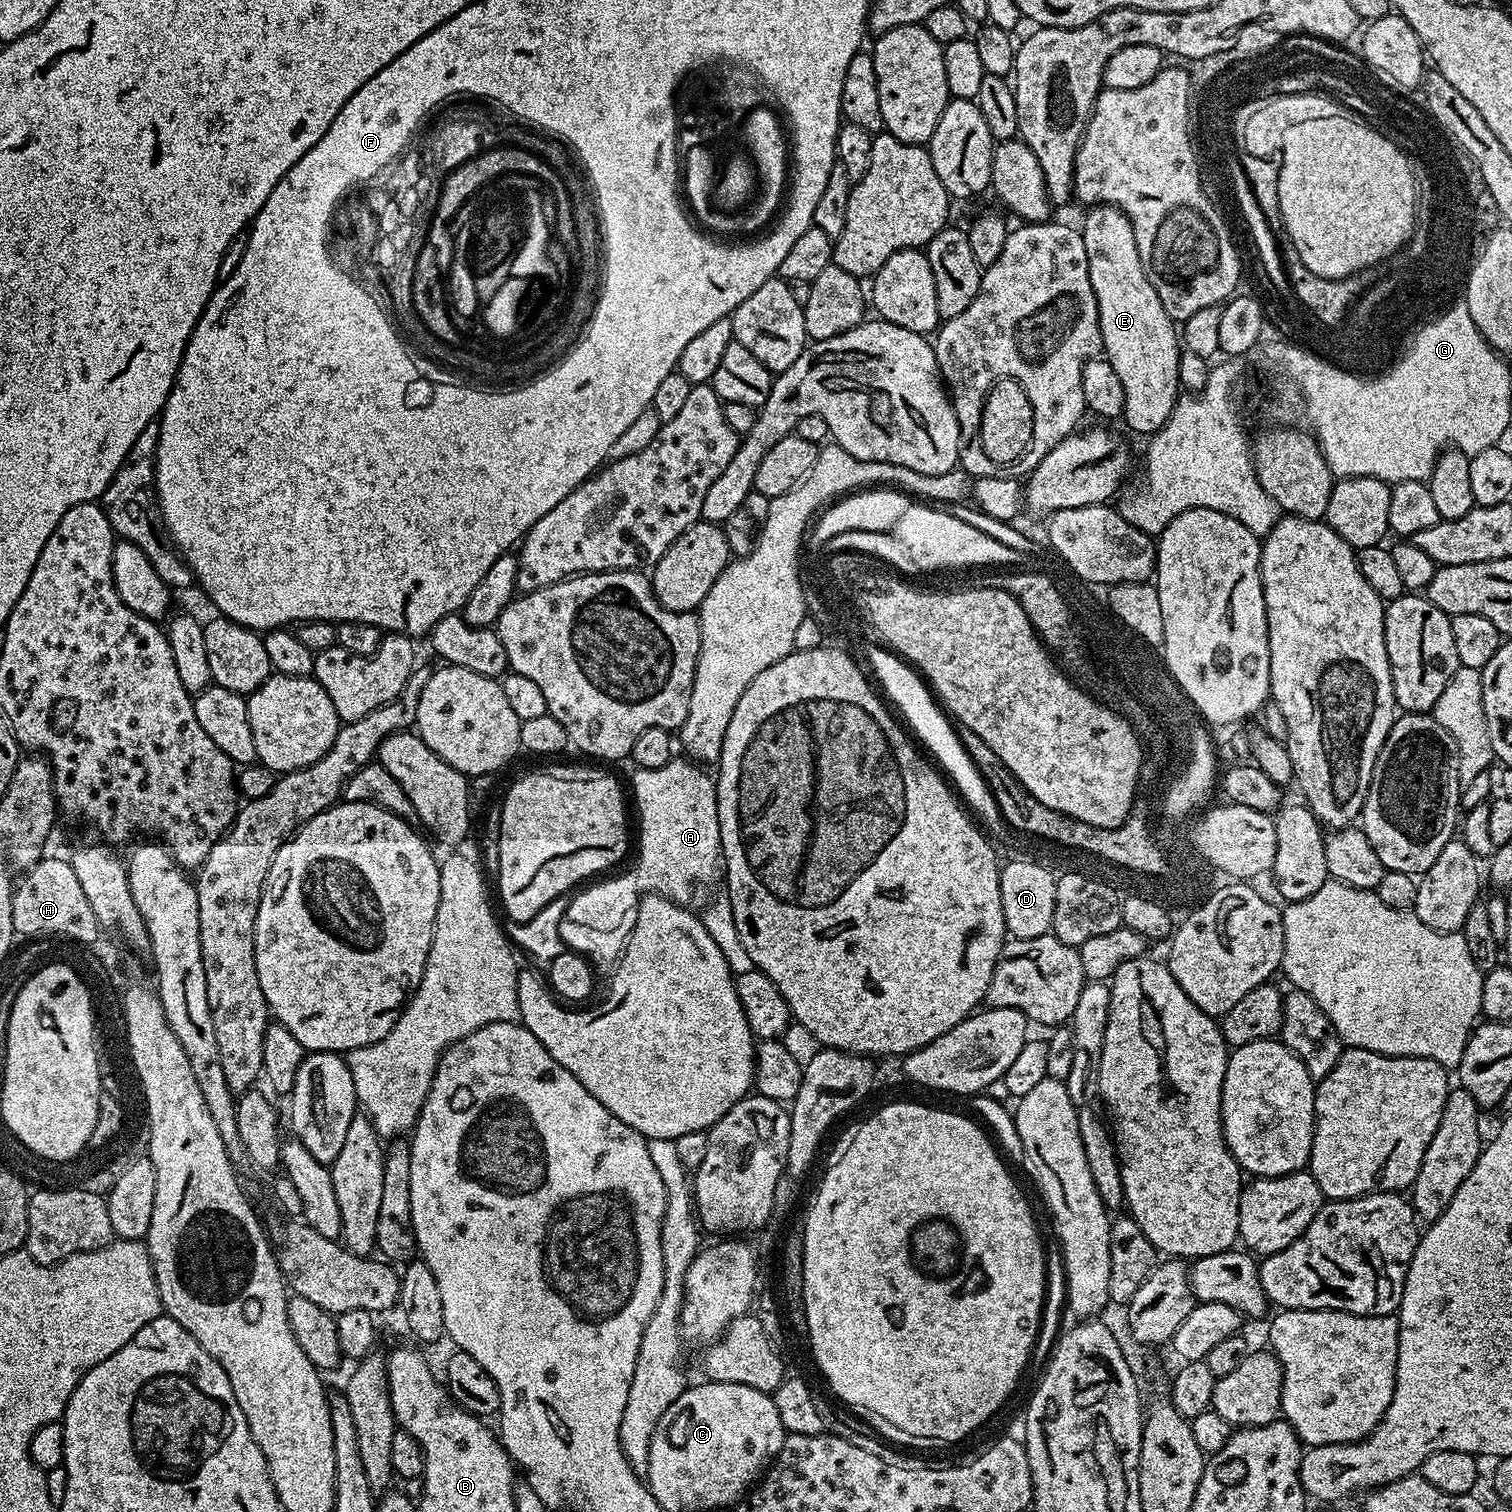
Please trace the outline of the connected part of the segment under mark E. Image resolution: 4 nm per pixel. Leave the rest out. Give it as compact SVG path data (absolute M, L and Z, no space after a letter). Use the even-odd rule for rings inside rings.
M1111 204L1092 206L1087 212L1082 235L1090 270L1090 286L1094 286L1094 298L1098 302L1100 333L1104 343L1102 352L1110 366L1114 366L1118 379L1122 381L1122 391L1126 393L1123 423L1128 423L1134 431L1141 432L1144 438L1148 438L1170 418L1176 401L1182 395L1182 340L1178 335L1177 325L1162 306L1162 298L1158 298L1154 286L1150 286L1150 278L1146 278L1146 270L1142 270L1142 258L1138 258L1138 242L1134 242L1134 230L1124 213Z

